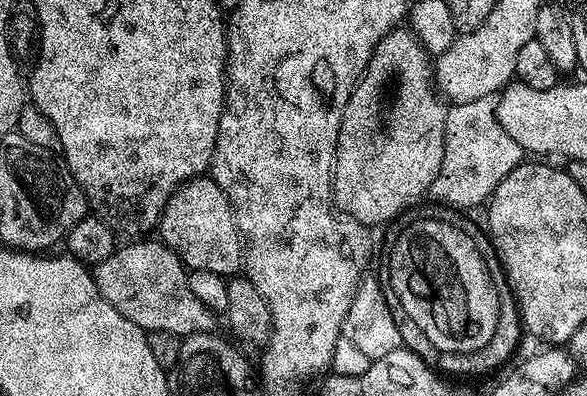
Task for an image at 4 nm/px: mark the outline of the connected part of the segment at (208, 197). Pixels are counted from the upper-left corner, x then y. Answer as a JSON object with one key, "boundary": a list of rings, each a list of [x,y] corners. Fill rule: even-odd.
{"boundary":[[[210,177],[191,180],[175,191],[159,218],[157,235],[169,249],[179,254],[179,260],[190,270],[208,271],[224,277],[238,276],[244,270],[245,244],[239,227],[235,224],[235,212],[231,210],[229,197]]]}

